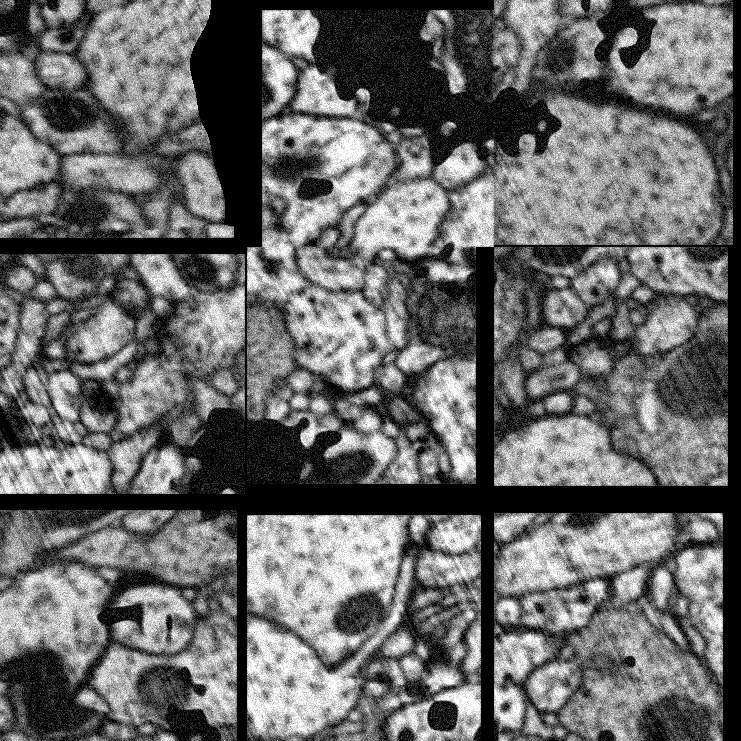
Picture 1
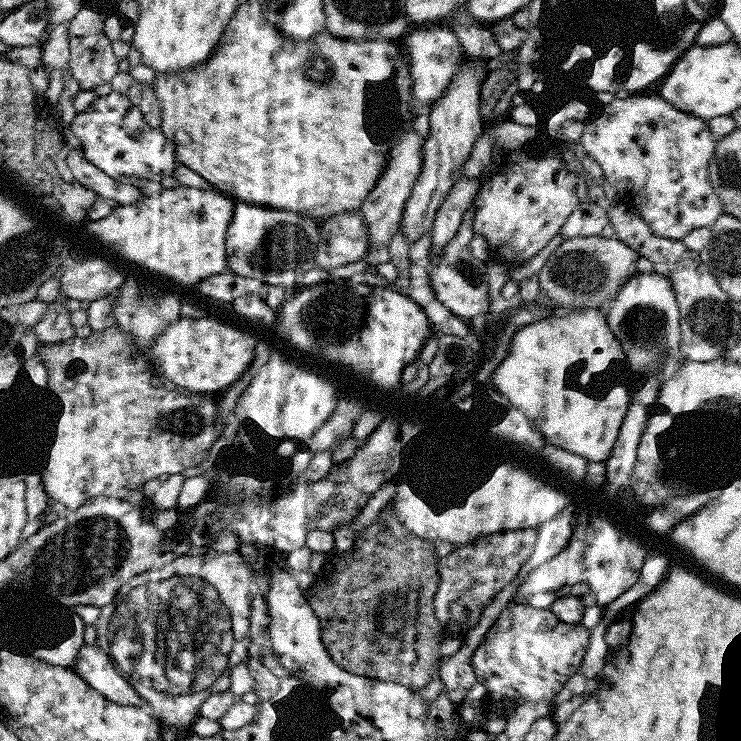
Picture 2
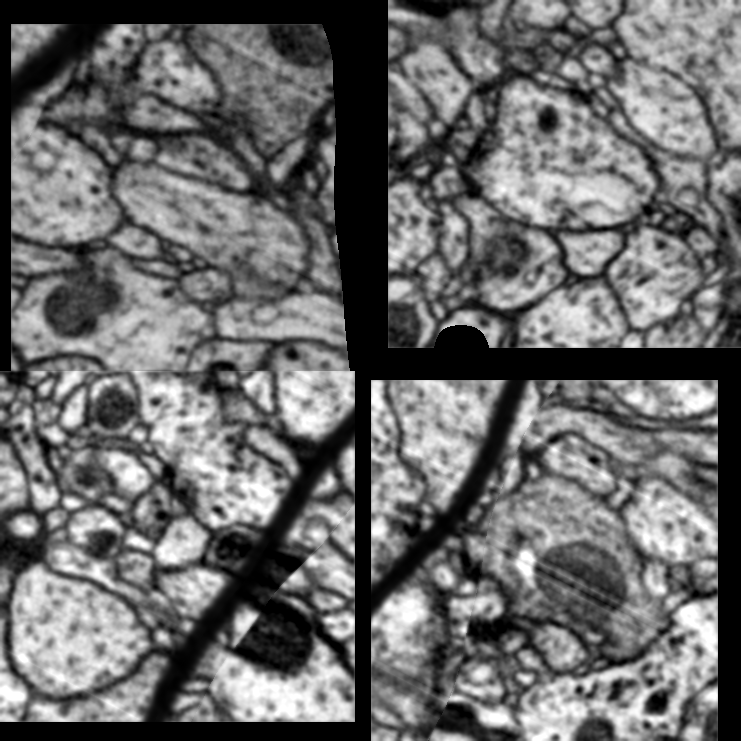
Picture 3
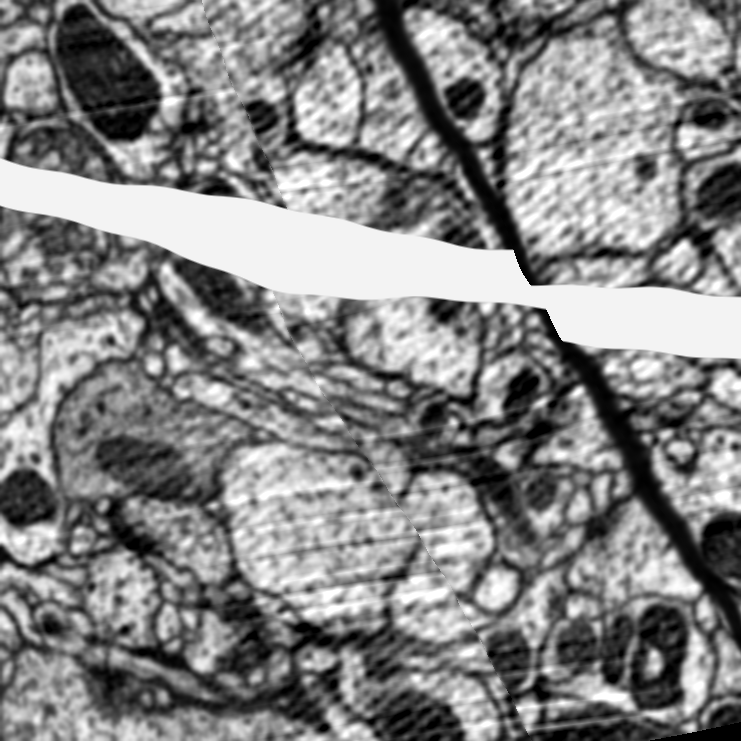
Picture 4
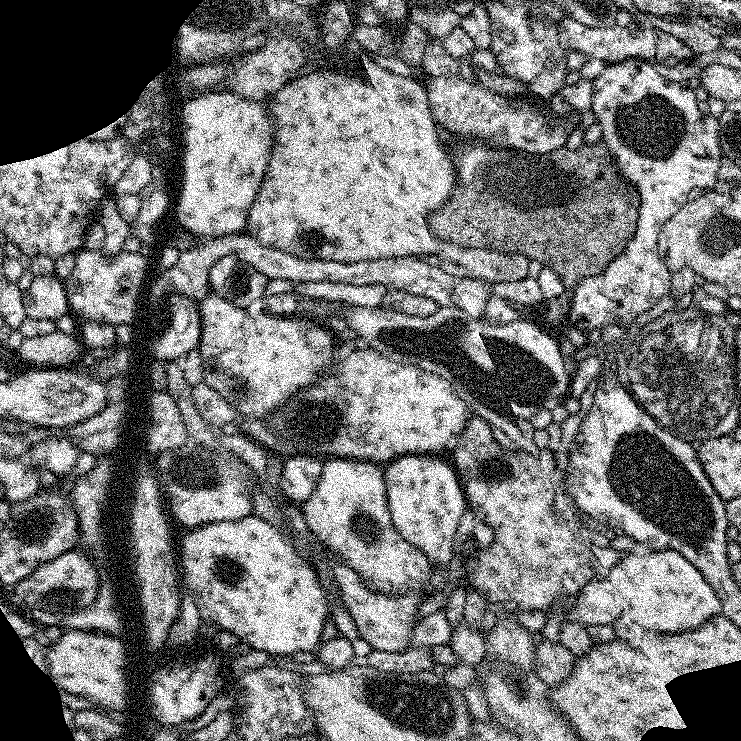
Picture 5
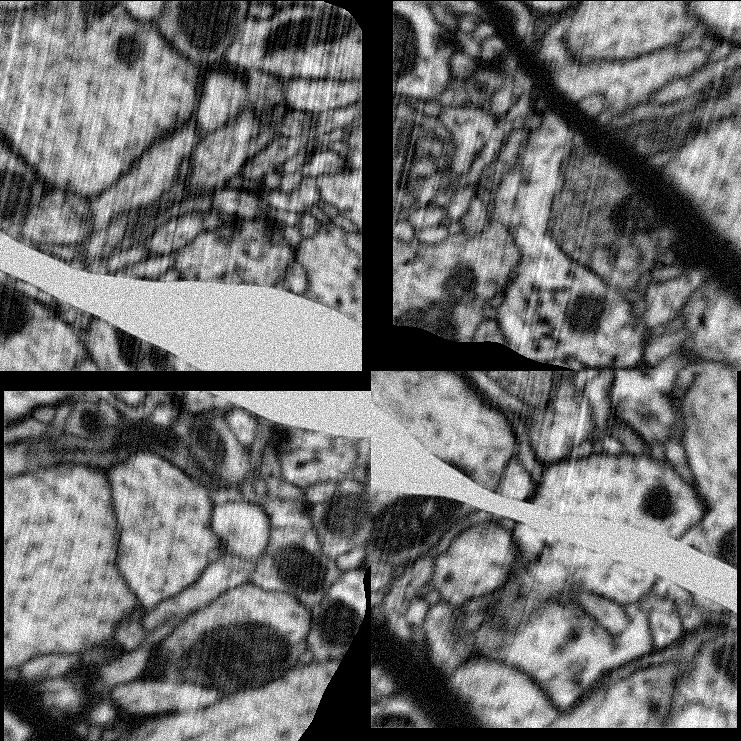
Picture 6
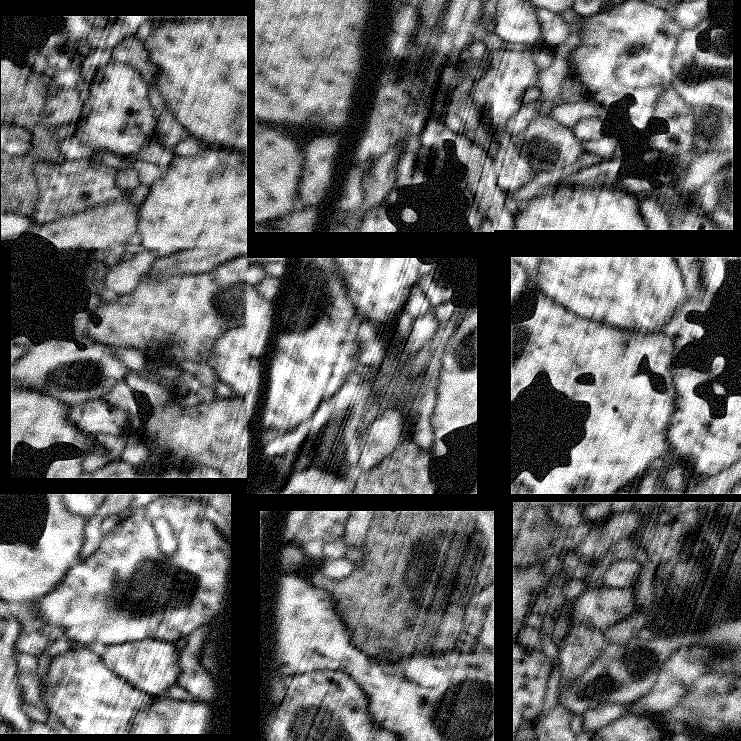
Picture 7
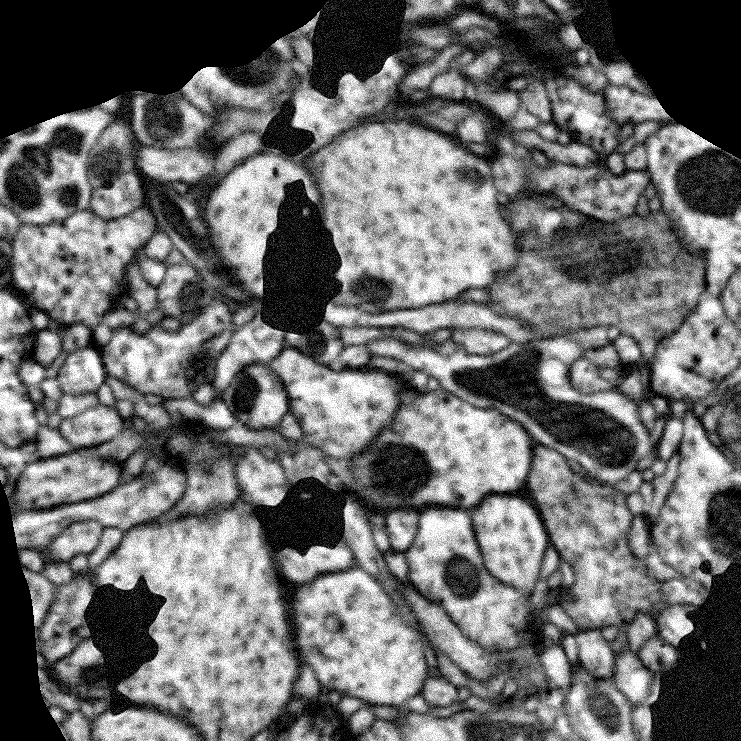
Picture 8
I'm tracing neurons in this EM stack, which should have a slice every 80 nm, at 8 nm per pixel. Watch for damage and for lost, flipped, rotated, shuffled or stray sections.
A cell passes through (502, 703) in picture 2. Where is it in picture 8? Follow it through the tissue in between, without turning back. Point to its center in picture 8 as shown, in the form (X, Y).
(582, 113)

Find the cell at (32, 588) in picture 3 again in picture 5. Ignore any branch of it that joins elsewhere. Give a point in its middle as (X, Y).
(210, 149)

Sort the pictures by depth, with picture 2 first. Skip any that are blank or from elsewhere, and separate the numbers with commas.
2, 6, 4, 5, 8, 7, 1, 3

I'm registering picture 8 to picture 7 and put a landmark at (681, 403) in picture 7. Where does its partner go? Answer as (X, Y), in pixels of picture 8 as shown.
(354, 120)

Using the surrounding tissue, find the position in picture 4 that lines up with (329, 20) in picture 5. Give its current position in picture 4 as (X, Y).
(324, 694)

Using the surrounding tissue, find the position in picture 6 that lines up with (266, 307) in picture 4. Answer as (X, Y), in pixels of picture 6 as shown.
(592, 41)

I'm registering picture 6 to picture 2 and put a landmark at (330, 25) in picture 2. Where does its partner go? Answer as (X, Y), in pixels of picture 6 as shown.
(161, 26)

